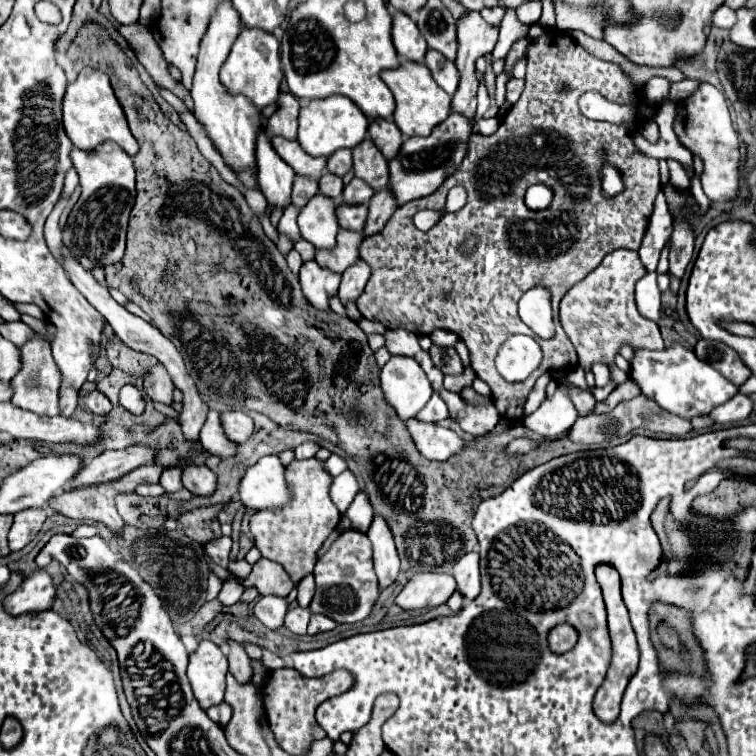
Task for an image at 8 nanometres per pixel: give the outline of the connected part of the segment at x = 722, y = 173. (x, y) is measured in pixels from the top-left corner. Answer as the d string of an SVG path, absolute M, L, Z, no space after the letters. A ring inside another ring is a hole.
M699 80L697 90L681 100L675 106L675 122L673 130L679 138L679 142L693 154L703 160L703 172L701 172L701 184L705 194L715 202L725 202L737 196L739 190L739 136L731 126L729 108L723 92L719 92L713 84Z

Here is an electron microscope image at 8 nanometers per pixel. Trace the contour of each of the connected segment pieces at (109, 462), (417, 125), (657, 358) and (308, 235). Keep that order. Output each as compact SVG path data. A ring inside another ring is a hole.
M131 446L125 450L107 450L101 456L89 460L85 464L85 468L79 472L79 476L73 482L69 482L69 488L117 480L123 474L127 474L151 460L153 460L153 450L143 448L143 446Z
M403 60L401 66L395 70L383 70L381 78L387 84L387 88L393 92L393 98L397 102L393 120L399 126L399 130L403 132L403 136L407 136L407 138L427 136L435 128L435 124L443 122L451 114L451 96L443 88L437 86L437 82L433 80L433 76L425 64Z
M673 344L663 352L635 350L629 376L641 386L641 394L653 398L663 410L683 416L687 420L693 416L709 414L715 406L727 402L737 394L737 386L733 386L715 368L711 368L707 362L701 362L693 354L693 350L681 344Z
M317 194L299 212L297 222L301 228L301 236L307 242L311 242L317 250L335 248L335 236L339 232L335 210L337 210L335 200Z

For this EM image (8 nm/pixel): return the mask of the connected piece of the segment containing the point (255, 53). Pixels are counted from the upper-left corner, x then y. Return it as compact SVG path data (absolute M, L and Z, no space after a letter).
M243 28L231 48L229 58L221 66L221 84L229 94L241 94L249 98L257 108L265 108L277 102L281 80L283 72L279 58L279 40L259 28Z

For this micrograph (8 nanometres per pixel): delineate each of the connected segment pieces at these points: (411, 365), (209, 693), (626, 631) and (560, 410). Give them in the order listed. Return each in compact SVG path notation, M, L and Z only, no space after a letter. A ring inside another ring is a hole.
M391 356L381 368L381 388L387 404L401 420L411 420L429 402L433 390L415 358Z
M203 640L199 648L189 656L189 666L187 666L187 676L193 694L203 710L223 702L225 674L227 674L225 654L217 644Z
M601 564L595 568L595 576L601 584L603 590L603 600L607 606L607 622L609 622L609 634L611 634L611 642L613 642L613 660L611 666L607 670L607 676L603 680L603 684L599 686L595 700L593 700L593 710L595 716L599 720L603 720L605 724L611 724L619 718L619 706L621 706L621 698L625 692L625 686L629 682L629 678L635 674L637 670L637 662L639 662L639 650L637 650L637 640L635 640L635 632L629 624L629 616L625 610L625 604L621 600L621 584L619 584L619 572L613 566Z
M557 388L557 392L551 398L545 398L543 404L523 420L523 426L539 436L555 438L563 430L571 428L571 424L577 418L577 408L569 400L569 396Z

